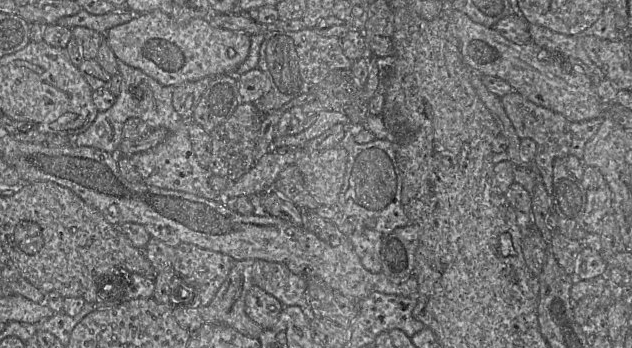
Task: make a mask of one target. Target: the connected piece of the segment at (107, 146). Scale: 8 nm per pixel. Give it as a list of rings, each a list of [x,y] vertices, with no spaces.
[[[118,60],[119,74],[122,76],[120,93],[112,107],[99,112],[94,122],[84,132],[70,136],[71,145],[88,146],[112,154],[117,154],[123,138],[123,126],[130,117],[138,117],[152,128],[163,127],[169,131],[167,138],[155,147],[129,156],[132,164],[142,176],[142,182],[155,187],[191,193],[215,201],[223,201],[218,192],[209,185],[213,175],[209,166],[199,164],[192,148],[189,136],[189,121],[184,119],[174,108],[172,94],[174,86],[160,84],[142,70],[127,65]]]

